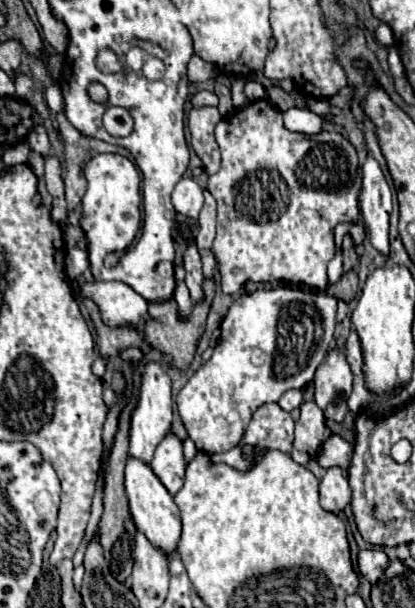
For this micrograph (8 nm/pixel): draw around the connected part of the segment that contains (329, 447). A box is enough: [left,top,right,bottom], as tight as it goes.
[317,436,353,472]

